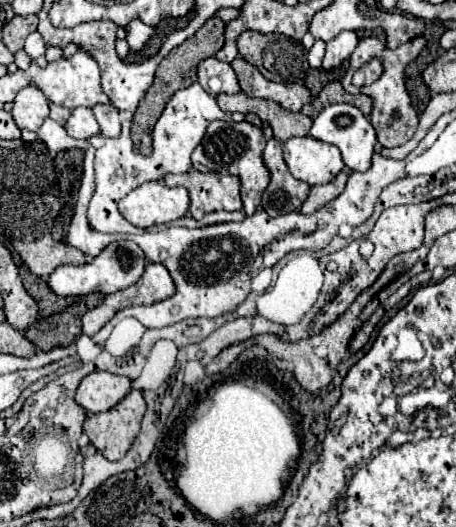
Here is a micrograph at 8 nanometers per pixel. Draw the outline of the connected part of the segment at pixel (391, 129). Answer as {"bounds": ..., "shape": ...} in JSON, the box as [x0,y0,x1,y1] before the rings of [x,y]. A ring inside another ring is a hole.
{"bounds":[343,36,427,148],"shape":[[[371,36],[371,38],[363,38],[363,40],[359,42],[359,46],[355,48],[355,52],[351,54],[351,58],[349,58],[349,64],[351,64],[351,66],[349,66],[347,76],[343,78],[343,88],[345,88],[347,92],[367,94],[367,96],[373,98],[373,112],[371,112],[369,120],[371,120],[371,124],[375,126],[379,144],[383,144],[385,148],[397,148],[397,146],[405,144],[405,142],[415,134],[415,130],[417,130],[419,118],[417,118],[417,112],[415,112],[415,108],[413,108],[411,96],[409,96],[407,86],[405,86],[405,66],[419,56],[419,52],[425,48],[425,44],[427,44],[425,38],[413,38],[413,40],[409,40],[407,44],[391,50],[391,48],[385,46],[385,42],[381,42],[379,38],[373,38],[373,36]],[[371,58],[381,58],[381,60],[383,60],[383,74],[381,74],[381,78],[379,78],[377,82],[373,82],[371,86],[355,88],[355,86],[351,84],[353,74],[357,72],[357,68],[365,66]]]}

